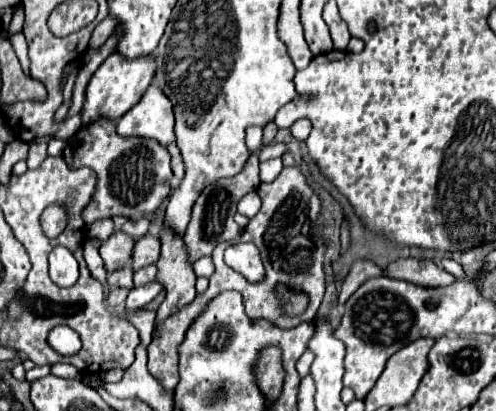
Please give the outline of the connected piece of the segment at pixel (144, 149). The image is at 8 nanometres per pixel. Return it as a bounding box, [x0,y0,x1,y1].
[63,119,171,225]

